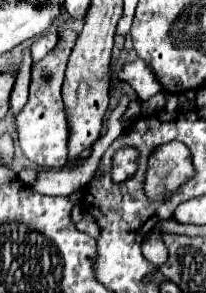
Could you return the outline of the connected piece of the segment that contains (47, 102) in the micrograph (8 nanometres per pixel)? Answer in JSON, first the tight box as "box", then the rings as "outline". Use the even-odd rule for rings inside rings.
{"box":[16,28,78,168],"outline":[[[64,28],[60,32],[56,48],[52,52],[48,52],[42,60],[34,62],[28,102],[16,114],[20,148],[30,162],[34,162],[42,168],[62,168],[68,160],[70,126],[68,126],[68,120],[66,120],[66,108],[64,108],[64,100],[62,100],[62,82],[64,82],[64,70],[66,70],[66,64],[68,64],[68,56],[70,56],[70,50],[72,50],[76,38],[78,38],[78,34],[74,30]],[[44,72],[50,72],[52,80],[44,80]]]}

